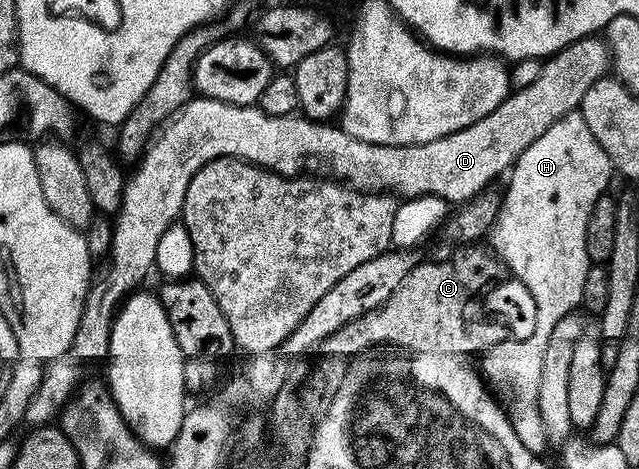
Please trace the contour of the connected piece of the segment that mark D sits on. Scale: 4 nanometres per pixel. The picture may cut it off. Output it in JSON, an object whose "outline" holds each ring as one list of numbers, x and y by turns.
{"outline":[[590,36,588,38,581,38,577,42,573,42,567,48,563,48,559,53,553,54,551,57,544,59,539,76,536,76,535,80,531,84,527,84,526,87,521,89,514,89,510,93,509,97,503,100,503,104,499,104,499,108,495,108,495,112,491,112,487,116,483,116,483,120,479,120,475,124,471,124,467,128,463,128,459,132,454,134,448,134,443,136,439,140,431,140,427,144,411,144,410,146,384,146,383,144,367,144,363,140,355,140,351,136,347,136,341,131,336,125,326,124,321,120,314,120,304,116,286,116,283,114,268,115,262,112,256,105,251,106,236,106,235,104,221,103,217,99,204,98,202,96,193,96,188,102,182,104,180,108,174,114,170,115,163,125,153,134,151,141,144,149,144,153,141,154,139,161,136,163,137,171,132,175,128,175,125,191,121,197,121,209,116,215,115,221,112,223,113,227,113,242,109,246,109,253,107,255,107,261,104,263,105,269,100,269,100,272,90,281,89,291,85,297,85,307,83,308,83,316,79,318,79,328,75,332,75,340,71,344,71,348,62,356,57,358,56,361,49,364,48,368,43,377,41,377,41,383,37,385,37,391,29,398,29,403,25,409,23,418,30,423,30,427,36,428,52,423,54,419,58,417,59,412,63,409,66,402,73,397,74,390,77,389,79,383,82,381,81,373,85,370,85,365,88,362,97,362,100,360,108,359,109,357,109,333,113,327,113,319,115,317,115,309,118,304,128,295,130,292,138,289,137,282,141,282,149,273,154,273,157,265,157,249,159,248,159,240,163,238,163,232,167,230,169,226,174,225,181,217,181,209,183,208,183,196,187,196,187,184,191,184,191,180,195,176,195,172,199,172,199,168,203,168,211,160,216,158,243,158,246,162,253,163,254,166,263,166,267,170,273,171,274,174,284,174,286,176,297,176,302,173,301,170,305,165,309,165,310,171,320,171,322,175,328,176,330,179,336,180,354,190,360,190,362,192,392,192,394,195,400,196,402,199,407,198,422,198,430,194,436,198,442,198,447,204,464,204,474,199,475,196,482,193,490,185,489,182,496,174,504,175,506,171,512,167,513,163,517,161,517,157,528,148,531,144,535,144,535,140,539,140,539,136,543,136,543,132,547,132,547,128,551,128,551,124,558,122,563,116,574,113,580,107,581,101,587,95,587,90,591,88,596,81,600,78,606,77,610,73,611,51,609,44,606,39,601,36]]}

